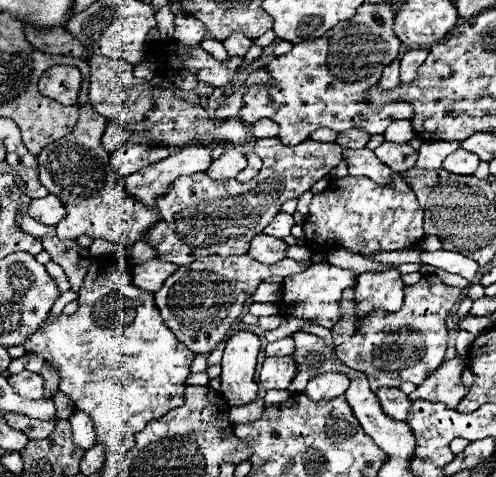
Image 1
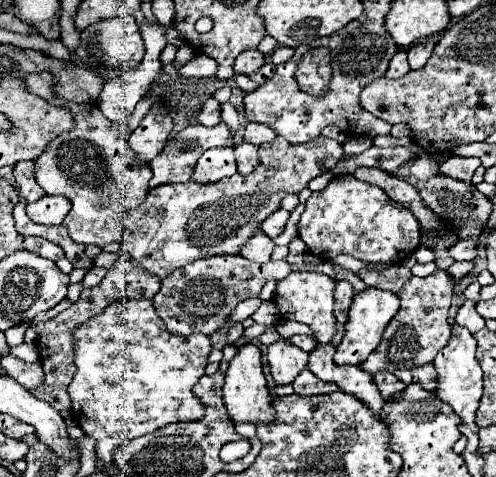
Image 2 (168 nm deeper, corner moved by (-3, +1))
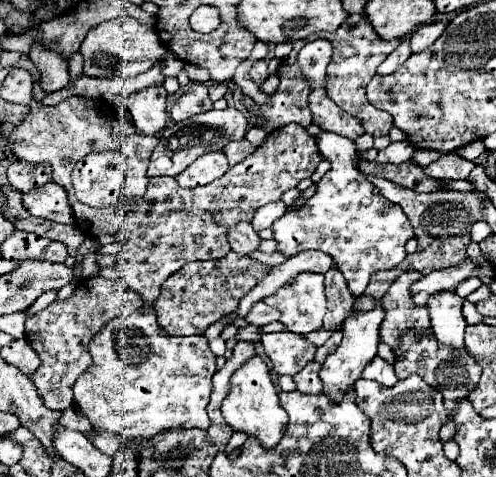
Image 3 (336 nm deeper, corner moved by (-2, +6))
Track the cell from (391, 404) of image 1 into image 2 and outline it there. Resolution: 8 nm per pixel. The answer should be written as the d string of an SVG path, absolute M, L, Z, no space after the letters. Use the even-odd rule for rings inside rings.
M386 371L380 373L380 375L376 375L376 377L372 377L372 379L378 385L378 389L384 395L384 399L388 399L388 401L396 399L396 395L400 395L406 389L406 385L396 375L386 373Z

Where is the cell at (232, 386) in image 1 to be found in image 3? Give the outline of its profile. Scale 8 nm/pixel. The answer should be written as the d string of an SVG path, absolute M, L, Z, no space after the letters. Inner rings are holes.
M255 356L251 358L251 362L245 362L231 378L231 392L229 396L223 400L223 406L221 406L221 412L223 412L223 418L225 422L235 430L235 432L245 432L247 436L255 436L259 440L259 444L267 450L273 450L281 438L283 438L283 432L287 428L287 422L289 422L289 416L287 412L283 410L283 406L279 404L279 398L277 398L277 390L271 382L271 376L269 376L269 370L265 366L265 362Z

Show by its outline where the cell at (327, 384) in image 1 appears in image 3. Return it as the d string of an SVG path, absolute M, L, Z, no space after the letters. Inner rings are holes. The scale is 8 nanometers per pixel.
M309 362L301 372L297 372L293 376L297 390L303 394L321 394L323 384L319 382L319 370L321 370L321 366L317 362Z

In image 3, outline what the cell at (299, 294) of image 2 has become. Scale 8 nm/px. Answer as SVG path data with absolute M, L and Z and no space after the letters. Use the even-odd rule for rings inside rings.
M303 272L275 294L263 298L265 304L281 312L279 322L295 334L309 334L323 326L327 300L323 294L323 274Z

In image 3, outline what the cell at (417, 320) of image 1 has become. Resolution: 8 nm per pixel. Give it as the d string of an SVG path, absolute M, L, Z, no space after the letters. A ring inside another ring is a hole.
M415 272L401 274L381 298L381 308L385 310L385 318L379 334L381 340L389 344L389 348L399 346L399 338L405 330L415 330L417 334L431 332L431 324L429 324L431 320L427 308L415 306L409 294L409 286L419 278L421 276Z

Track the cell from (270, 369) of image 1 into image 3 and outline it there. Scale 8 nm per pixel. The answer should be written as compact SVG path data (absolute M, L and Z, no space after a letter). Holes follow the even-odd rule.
M287 330L265 334L261 338L261 344L273 364L273 370L279 376L297 374L315 356L315 346L311 342L307 342L301 334L293 334Z

